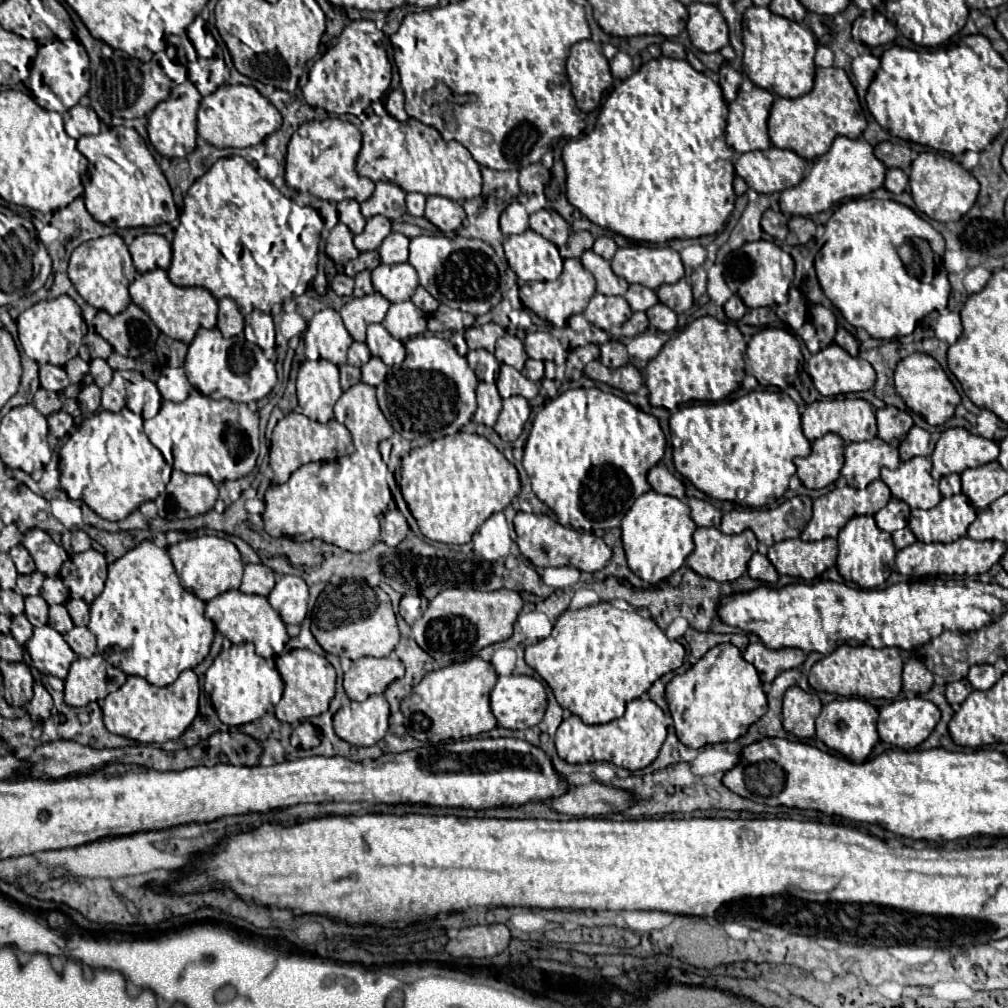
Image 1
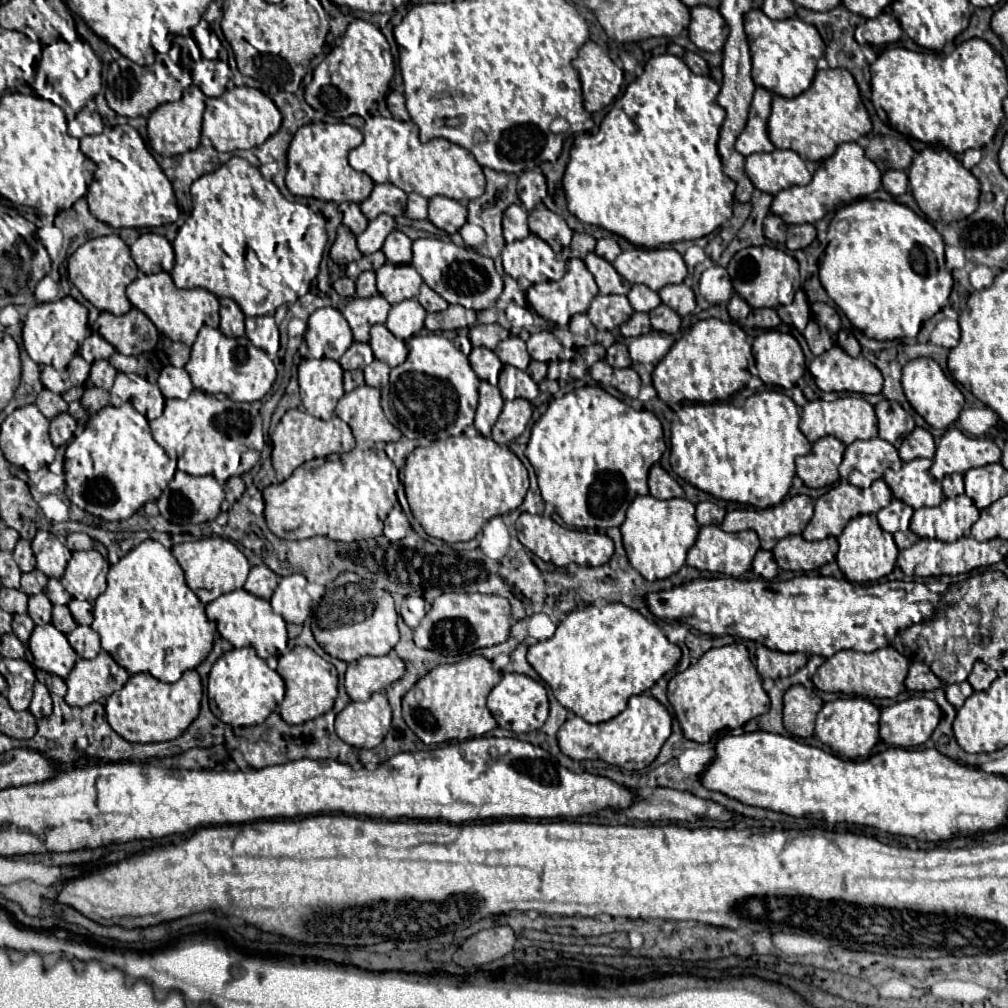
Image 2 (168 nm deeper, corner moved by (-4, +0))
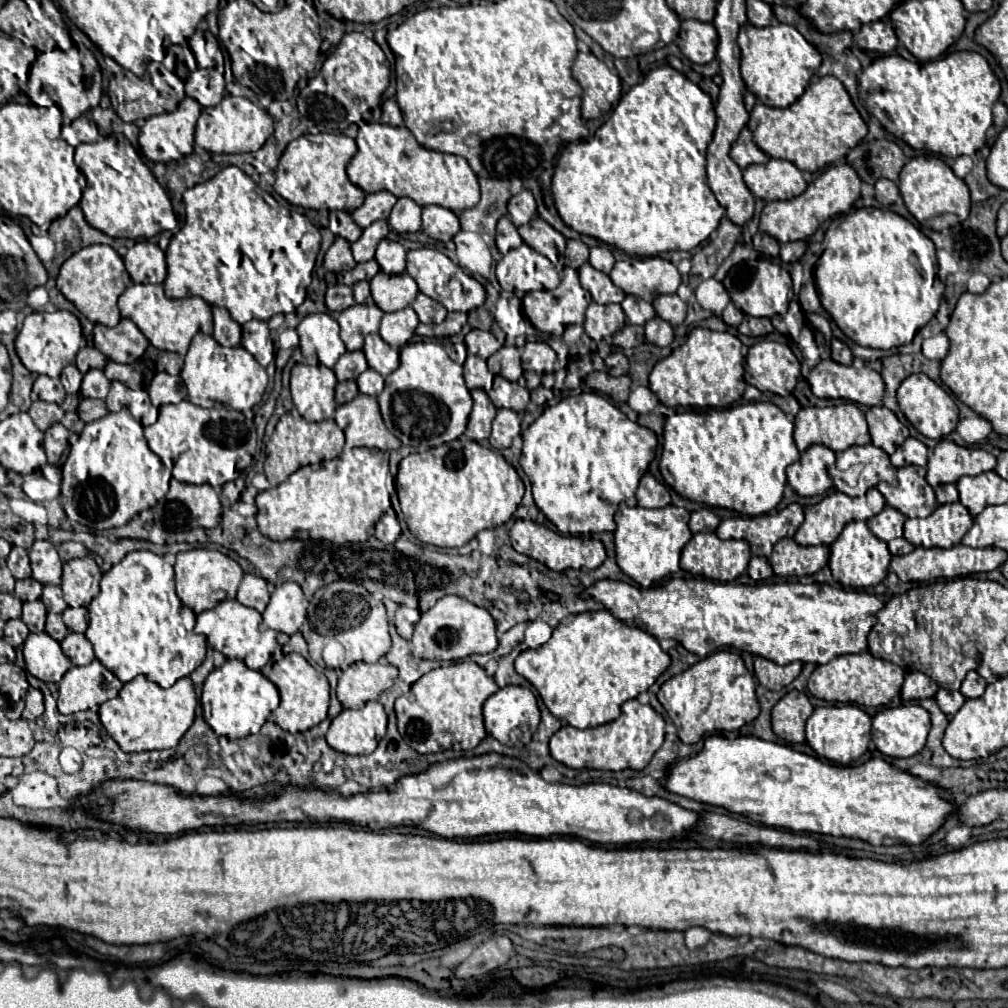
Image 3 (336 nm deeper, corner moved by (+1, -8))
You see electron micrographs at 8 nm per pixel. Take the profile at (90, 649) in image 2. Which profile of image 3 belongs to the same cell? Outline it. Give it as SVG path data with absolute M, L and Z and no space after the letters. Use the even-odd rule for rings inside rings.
M68 634L62 642L60 642L64 654L72 660L72 664L76 666L86 666L94 660L94 648L88 642L88 638L84 634Z

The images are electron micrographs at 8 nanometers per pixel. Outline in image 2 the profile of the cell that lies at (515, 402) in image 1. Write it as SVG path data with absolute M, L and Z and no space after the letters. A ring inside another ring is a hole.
M515 398L511 402L505 402L505 408L503 408L493 432L491 432L491 438L497 444L509 444L523 434L529 420L531 420L529 400Z

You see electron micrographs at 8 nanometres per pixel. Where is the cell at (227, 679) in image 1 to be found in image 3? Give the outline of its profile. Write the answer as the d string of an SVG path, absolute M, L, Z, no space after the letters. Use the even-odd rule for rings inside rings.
M226 660L222 668L216 668L210 672L210 676L206 678L202 690L202 706L210 708L210 720L206 720L210 724L210 728L226 738L246 738L250 734L260 732L262 724L266 722L266 718L270 716L270 712L274 712L278 708L280 696L278 696L278 688L258 670L250 670L242 660Z

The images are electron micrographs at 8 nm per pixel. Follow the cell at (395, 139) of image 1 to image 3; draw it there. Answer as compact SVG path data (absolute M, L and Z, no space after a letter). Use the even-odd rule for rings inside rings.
M364 122L360 124L356 144L358 152L350 160L346 172L350 182L368 194L388 190L396 198L408 196L420 206L436 204L452 212L474 208L480 200L478 178L472 172L470 164L462 156L422 148L406 126Z

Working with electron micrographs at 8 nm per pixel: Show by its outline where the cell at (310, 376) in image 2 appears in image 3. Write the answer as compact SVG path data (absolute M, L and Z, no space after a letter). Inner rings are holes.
M296 364L292 368L290 378L290 390L292 400L300 416L308 422L322 422L326 418L332 418L336 410L334 400L334 388L336 388L336 376L330 368L318 364Z

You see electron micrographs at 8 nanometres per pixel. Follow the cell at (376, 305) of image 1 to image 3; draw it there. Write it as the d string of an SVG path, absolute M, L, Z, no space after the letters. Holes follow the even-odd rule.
M354 304L338 314L334 314L336 322L340 324L340 338L346 344L346 348L362 350L364 336L378 332L380 320L384 312L378 306L366 306L366 304Z

